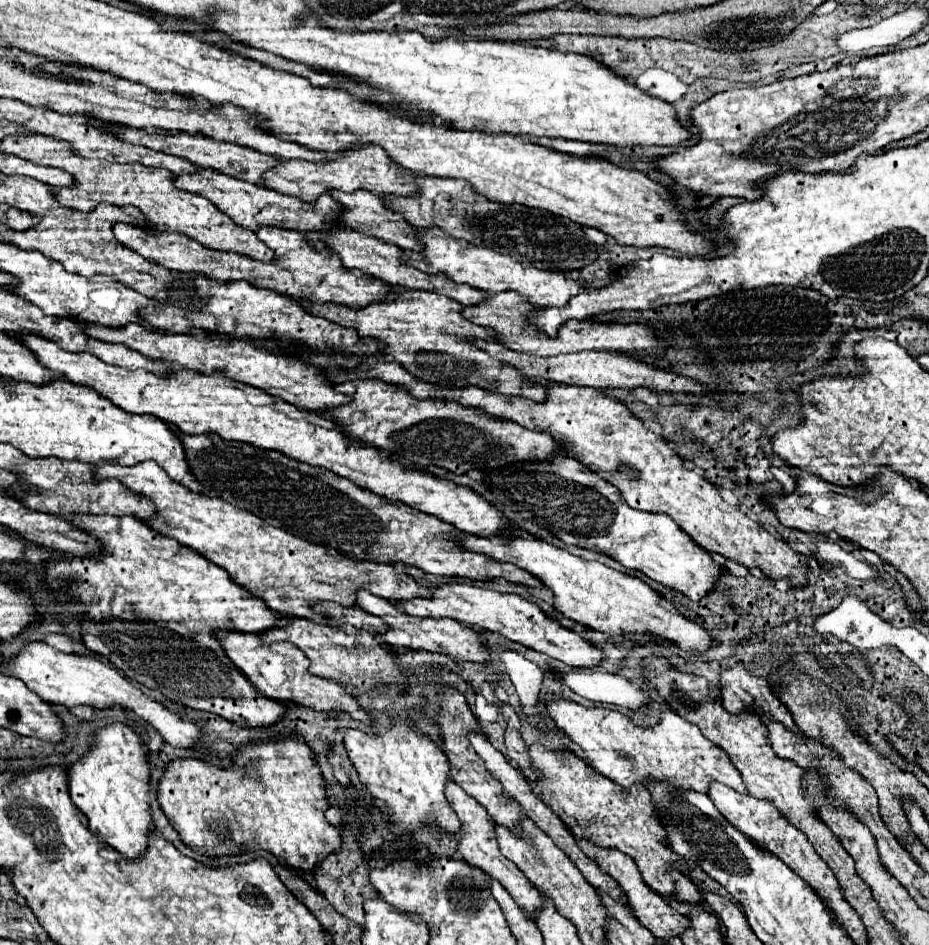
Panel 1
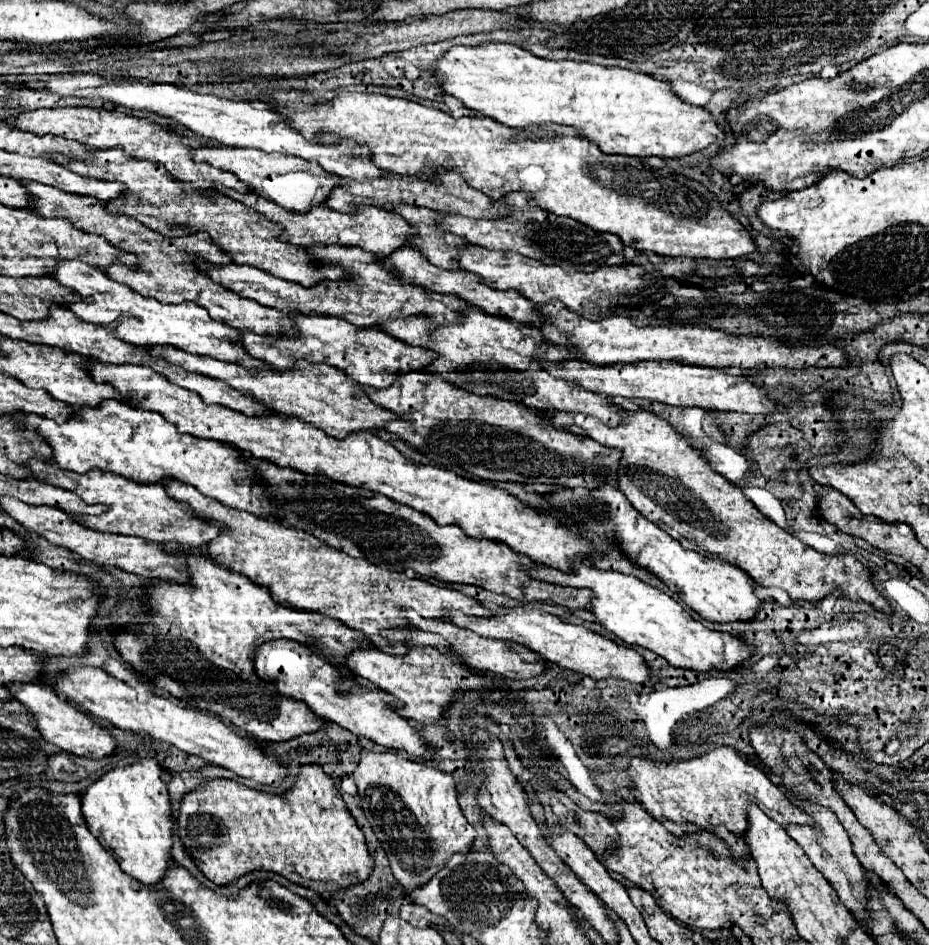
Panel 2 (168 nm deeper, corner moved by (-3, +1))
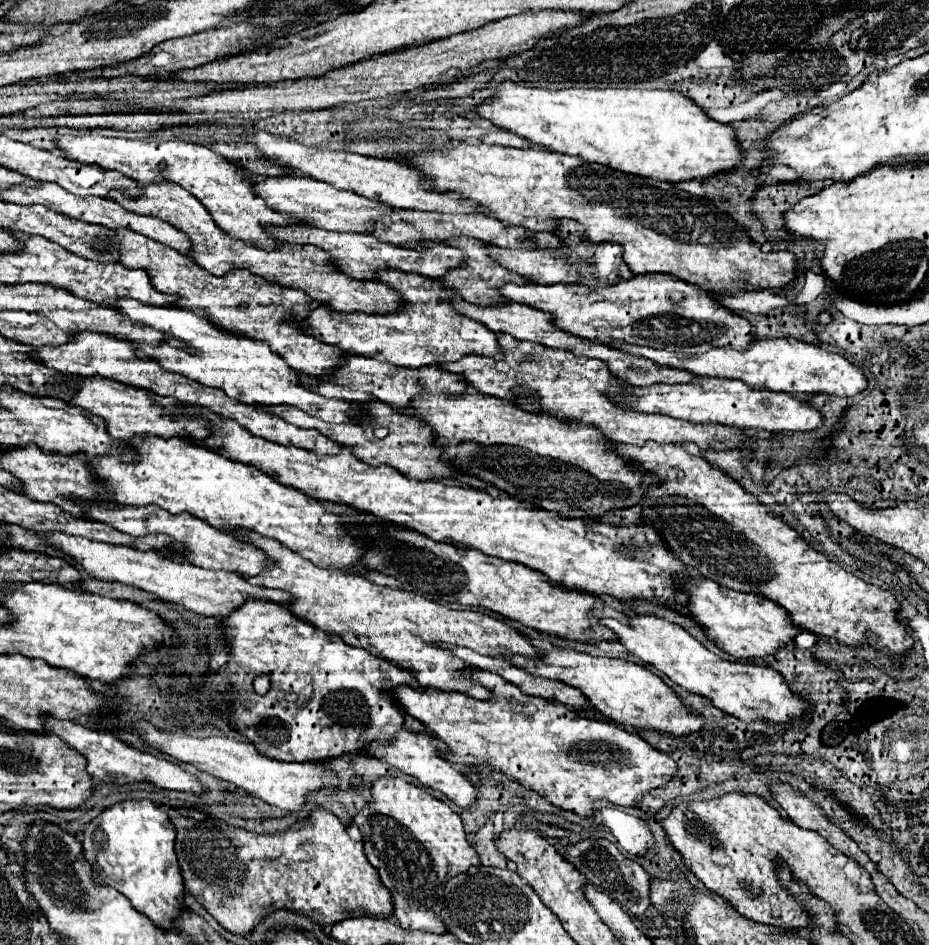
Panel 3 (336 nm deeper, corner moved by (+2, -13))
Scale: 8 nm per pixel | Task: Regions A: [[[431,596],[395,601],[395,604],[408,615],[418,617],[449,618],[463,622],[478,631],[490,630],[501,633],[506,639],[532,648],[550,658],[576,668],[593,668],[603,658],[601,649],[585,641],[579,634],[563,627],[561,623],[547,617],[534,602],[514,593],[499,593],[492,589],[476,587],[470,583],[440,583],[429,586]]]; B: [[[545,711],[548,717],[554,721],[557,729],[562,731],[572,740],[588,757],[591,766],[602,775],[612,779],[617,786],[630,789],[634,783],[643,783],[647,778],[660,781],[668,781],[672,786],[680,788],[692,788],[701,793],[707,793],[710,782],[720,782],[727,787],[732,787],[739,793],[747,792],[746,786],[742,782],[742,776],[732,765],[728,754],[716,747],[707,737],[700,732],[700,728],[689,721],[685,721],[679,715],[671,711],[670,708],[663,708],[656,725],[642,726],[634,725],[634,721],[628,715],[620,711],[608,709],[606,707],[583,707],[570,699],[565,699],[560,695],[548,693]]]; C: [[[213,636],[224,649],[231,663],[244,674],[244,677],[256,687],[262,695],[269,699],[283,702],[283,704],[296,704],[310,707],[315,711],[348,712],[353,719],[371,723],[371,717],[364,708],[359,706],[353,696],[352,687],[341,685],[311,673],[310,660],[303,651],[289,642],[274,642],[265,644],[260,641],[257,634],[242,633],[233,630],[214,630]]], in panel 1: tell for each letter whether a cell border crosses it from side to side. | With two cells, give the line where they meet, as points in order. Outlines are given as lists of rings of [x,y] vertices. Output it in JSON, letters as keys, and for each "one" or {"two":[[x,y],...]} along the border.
{"A":"one","B":"one","C":"one"}

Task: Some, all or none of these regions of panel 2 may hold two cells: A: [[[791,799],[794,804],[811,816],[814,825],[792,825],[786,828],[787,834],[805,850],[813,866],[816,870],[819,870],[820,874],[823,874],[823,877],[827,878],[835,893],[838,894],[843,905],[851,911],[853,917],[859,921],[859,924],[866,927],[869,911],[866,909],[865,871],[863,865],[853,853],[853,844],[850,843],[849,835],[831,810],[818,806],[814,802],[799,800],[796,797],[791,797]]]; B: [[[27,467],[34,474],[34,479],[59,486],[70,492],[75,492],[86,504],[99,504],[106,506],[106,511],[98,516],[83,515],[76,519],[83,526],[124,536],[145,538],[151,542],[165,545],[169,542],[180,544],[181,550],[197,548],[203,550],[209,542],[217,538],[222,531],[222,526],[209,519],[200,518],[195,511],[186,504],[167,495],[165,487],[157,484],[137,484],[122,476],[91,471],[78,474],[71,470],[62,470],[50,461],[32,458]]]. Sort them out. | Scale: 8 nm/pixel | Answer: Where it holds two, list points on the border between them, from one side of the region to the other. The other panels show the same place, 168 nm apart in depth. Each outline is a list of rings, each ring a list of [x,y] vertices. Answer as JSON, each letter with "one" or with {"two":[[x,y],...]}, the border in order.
{"A":"one","B":"one"}

